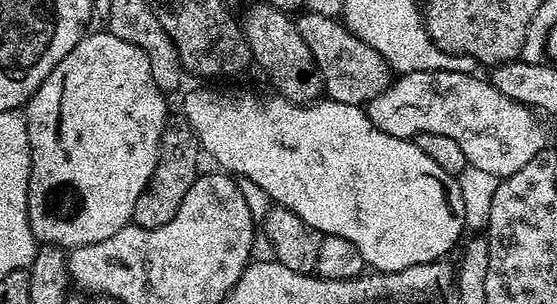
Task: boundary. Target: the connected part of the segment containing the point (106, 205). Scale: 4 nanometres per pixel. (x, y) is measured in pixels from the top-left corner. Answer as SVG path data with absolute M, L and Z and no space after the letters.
M107 30L89 31L50 70L22 112L32 155L28 221L41 245L54 244L65 250L81 248L129 227L134 206L156 169L160 139L170 119L164 100L166 93L154 82L154 74L150 74L150 58L138 46L122 42L122 38Z

